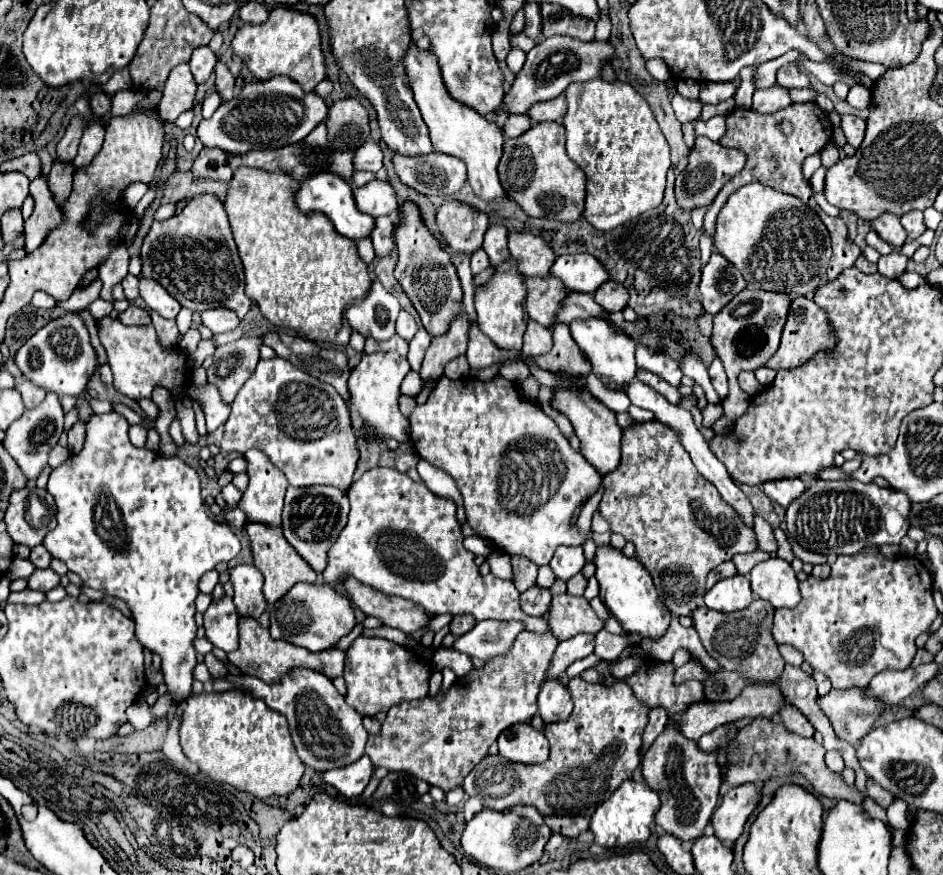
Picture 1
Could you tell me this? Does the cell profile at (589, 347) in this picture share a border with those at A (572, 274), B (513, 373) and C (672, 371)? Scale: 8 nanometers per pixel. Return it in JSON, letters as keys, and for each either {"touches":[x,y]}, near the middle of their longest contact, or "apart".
{"A":"apart","B":"apart","C":{"touches":[635,357]}}

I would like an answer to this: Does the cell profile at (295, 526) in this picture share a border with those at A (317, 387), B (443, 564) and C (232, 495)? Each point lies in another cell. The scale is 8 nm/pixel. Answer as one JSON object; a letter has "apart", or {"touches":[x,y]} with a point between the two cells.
{"A":{"touches":[319,484]},"B":{"touches":[339,533]},"C":"apart"}

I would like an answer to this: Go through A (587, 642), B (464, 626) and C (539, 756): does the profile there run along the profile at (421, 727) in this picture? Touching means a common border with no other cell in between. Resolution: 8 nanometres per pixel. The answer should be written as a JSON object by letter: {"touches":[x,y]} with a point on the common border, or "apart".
{"A":{"touches":[550,661]},"B":"apart","C":{"touches":[510,726]}}

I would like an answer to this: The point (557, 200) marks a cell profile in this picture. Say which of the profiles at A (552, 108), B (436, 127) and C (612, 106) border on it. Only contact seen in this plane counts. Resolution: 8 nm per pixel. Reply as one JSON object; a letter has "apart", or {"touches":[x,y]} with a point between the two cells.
{"A":{"touches":[545,121]},"B":{"touches":[498,172]},"C":{"touches":[576,165]}}

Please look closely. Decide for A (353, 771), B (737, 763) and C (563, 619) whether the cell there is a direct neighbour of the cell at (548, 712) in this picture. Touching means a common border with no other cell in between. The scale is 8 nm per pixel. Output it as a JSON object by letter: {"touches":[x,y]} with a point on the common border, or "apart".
{"A":"apart","B":"apart","C":"apart"}

